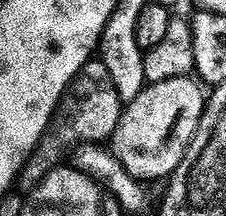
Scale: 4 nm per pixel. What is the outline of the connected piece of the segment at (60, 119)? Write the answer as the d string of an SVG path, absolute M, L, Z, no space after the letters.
M98 59L83 64L81 71L77 71L71 85L64 91L59 108L51 119L51 126L24 163L17 178L18 192L23 195L34 193L35 188L54 169L60 168L80 146L110 142L119 126L124 108L125 103L117 95L117 87L113 87L113 75L109 75L109 67L105 67L105 63Z

